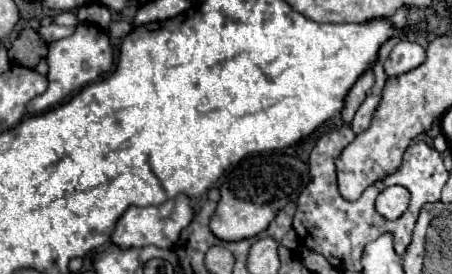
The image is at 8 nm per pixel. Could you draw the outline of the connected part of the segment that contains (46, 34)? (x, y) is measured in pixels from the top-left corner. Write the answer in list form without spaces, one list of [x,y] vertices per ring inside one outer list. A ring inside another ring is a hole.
[[[48,24],[48,26],[40,26],[38,28],[38,36],[44,40],[44,42],[54,42],[54,40],[60,40],[68,34],[72,34],[74,28],[66,28],[66,26],[60,26],[60,24]]]

